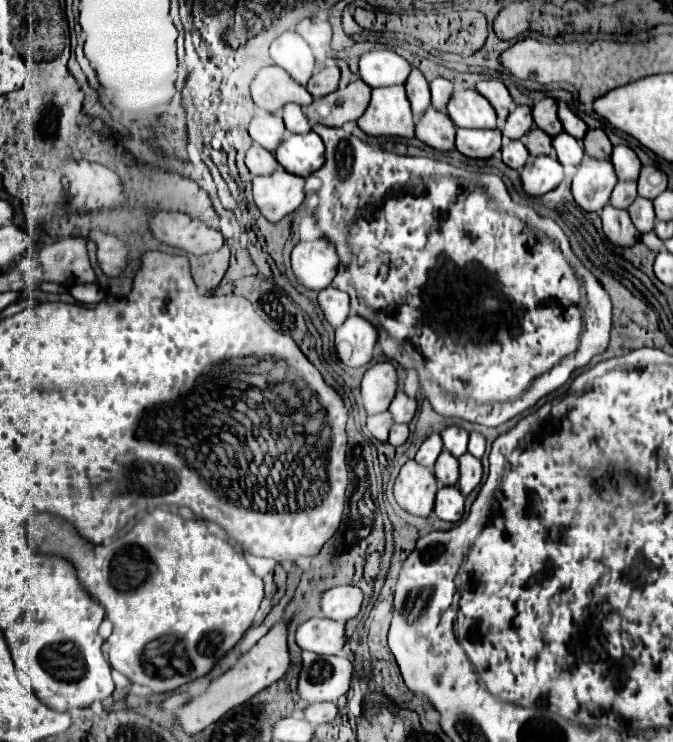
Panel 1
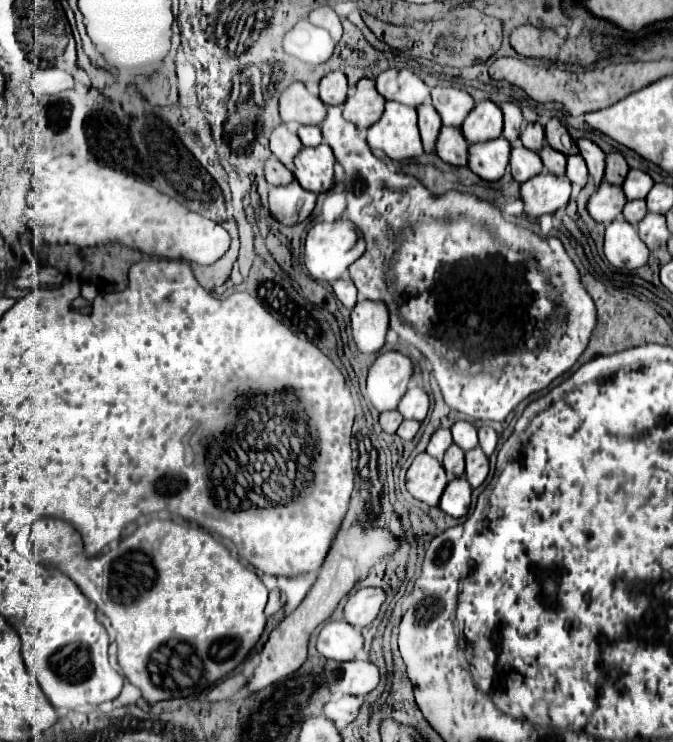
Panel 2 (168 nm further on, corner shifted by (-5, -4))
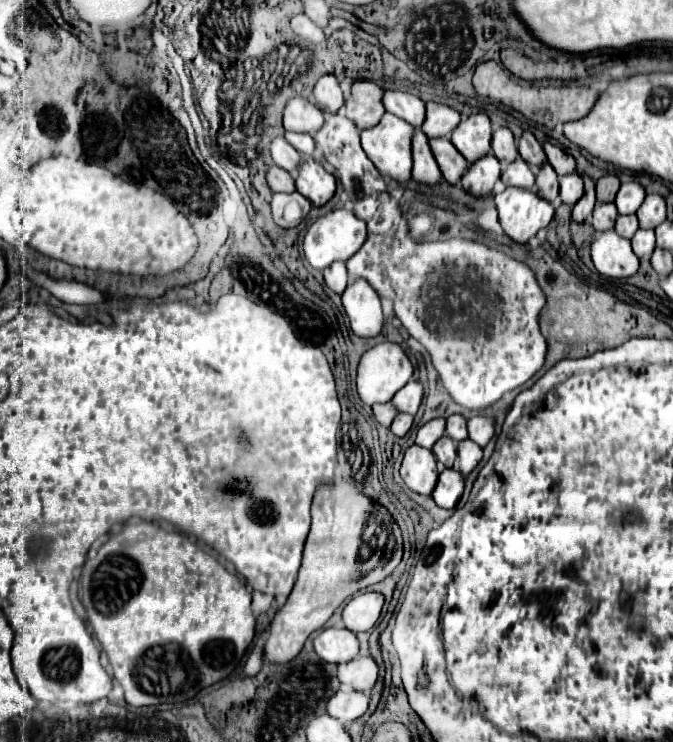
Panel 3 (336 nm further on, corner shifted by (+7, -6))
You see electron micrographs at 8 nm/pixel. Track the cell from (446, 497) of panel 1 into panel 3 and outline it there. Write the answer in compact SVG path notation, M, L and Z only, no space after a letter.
M454 468L442 470L442 474L438 478L438 484L432 492L432 498L440 508L452 510L458 504L458 500L462 496L462 490L464 490L464 480L462 480L460 472L454 470Z

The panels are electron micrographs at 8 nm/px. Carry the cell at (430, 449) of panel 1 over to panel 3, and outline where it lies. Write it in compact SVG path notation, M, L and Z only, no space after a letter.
M434 418L434 420L426 422L426 424L418 430L416 444L422 446L422 448L432 448L434 442L444 436L444 424L446 424L444 418Z

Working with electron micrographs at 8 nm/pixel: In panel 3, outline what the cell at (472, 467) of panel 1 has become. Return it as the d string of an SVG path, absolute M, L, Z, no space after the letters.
M464 440L458 444L458 464L460 474L466 478L482 460L482 448L476 446L472 440Z

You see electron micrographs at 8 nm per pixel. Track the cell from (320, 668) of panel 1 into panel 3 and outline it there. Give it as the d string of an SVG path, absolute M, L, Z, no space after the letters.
M354 658L350 662L338 664L338 680L340 680L340 689L337 692L364 692L370 694L372 686L378 678L378 666L372 658Z

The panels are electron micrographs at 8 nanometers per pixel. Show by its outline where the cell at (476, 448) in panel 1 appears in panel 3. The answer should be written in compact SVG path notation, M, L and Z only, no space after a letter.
M478 414L468 420L468 438L472 442L484 448L492 436L494 436L494 418L486 414Z

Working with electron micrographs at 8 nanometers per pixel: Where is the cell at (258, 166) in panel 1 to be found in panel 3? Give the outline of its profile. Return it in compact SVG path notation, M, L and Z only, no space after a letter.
M272 166L272 168L268 170L266 182L268 182L268 186L270 186L272 192L294 192L294 190L296 190L294 178L292 178L286 170L282 170L282 168L278 168L278 166Z

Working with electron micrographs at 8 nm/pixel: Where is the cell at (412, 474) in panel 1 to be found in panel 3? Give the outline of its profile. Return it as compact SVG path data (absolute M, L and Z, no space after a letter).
M416 444L410 446L404 454L400 476L412 492L430 496L438 480L438 468L436 468L434 454L422 446L416 446Z

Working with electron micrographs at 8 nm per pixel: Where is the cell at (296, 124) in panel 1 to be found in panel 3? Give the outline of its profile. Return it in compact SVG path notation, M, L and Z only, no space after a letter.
M286 132L286 140L302 154L310 156L314 150L314 140L310 134L298 134L298 132Z

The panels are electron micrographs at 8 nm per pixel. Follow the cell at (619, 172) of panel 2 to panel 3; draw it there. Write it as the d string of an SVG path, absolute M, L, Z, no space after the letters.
M606 174L596 182L596 198L598 202L614 202L616 192L620 188L620 180L614 174Z

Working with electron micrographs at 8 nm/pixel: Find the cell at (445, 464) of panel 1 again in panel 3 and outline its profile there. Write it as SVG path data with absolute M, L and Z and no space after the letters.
M442 436L434 444L432 452L434 452L434 456L436 456L436 460L442 468L452 468L454 466L454 462L456 462L456 442L452 442L452 438Z

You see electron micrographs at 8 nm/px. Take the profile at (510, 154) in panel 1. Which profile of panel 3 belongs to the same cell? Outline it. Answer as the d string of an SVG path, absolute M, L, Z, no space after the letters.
M518 156L508 168L502 172L502 182L506 186L518 186L518 188L532 188L534 186L534 174L530 166Z

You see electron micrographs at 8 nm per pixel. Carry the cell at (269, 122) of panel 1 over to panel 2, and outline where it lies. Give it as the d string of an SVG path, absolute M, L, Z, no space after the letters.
M284 124L274 128L270 136L270 150L286 168L290 170L294 168L294 158L296 158L296 152L300 152L300 148L302 148L300 138L292 134Z

